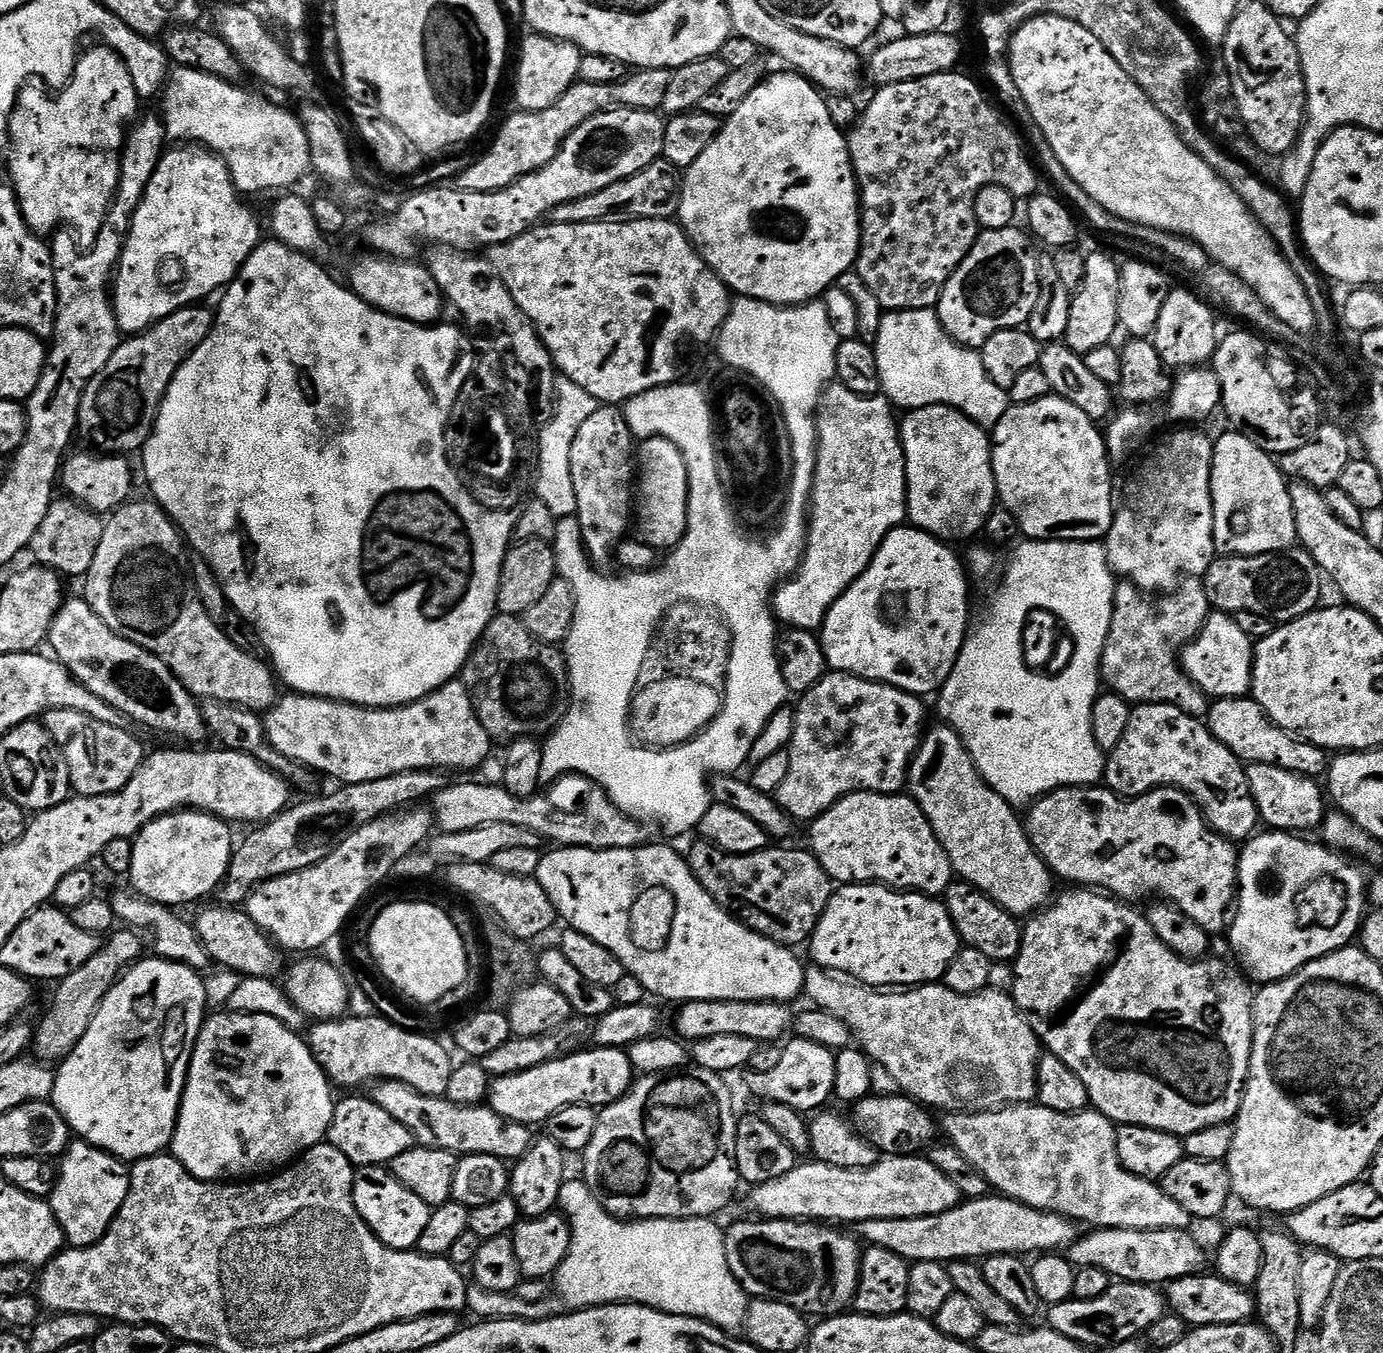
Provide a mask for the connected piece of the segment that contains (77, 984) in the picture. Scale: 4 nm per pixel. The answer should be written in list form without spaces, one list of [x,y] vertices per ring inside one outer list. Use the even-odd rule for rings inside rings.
[[[135,930],[113,931],[101,943],[98,954],[94,954],[90,962],[78,966],[74,974],[55,985],[56,997],[53,998],[48,1013],[41,1018],[40,1025],[37,1023],[34,1028],[31,1051],[35,1059],[49,1066],[55,1065],[66,1059],[74,1050],[74,1046],[78,1046],[78,1042],[82,1042],[82,1034],[90,1030],[90,1022],[94,1022],[94,1014],[106,994],[110,994],[116,981],[145,955],[146,944],[140,940],[143,940],[141,933]]]

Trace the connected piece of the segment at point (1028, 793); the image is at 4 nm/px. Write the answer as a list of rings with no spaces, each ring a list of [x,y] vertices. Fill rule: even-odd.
[[[1025,539],[1016,550],[1017,552],[1012,556],[1012,561],[1008,564],[1008,569],[1004,572],[1004,581],[1001,582],[1000,589],[997,590],[996,597],[993,598],[992,605],[989,606],[988,613],[984,616],[984,621],[977,628],[975,625],[971,629],[970,635],[965,639],[962,650],[956,659],[954,670],[943,688],[940,689],[938,699],[940,699],[940,712],[944,715],[943,723],[960,735],[960,741],[964,743],[964,749],[972,755],[976,768],[984,777],[984,783],[989,784],[1006,803],[1013,806],[1021,806],[1020,804],[1028,806],[1046,793],[1059,788],[1096,786],[1101,783],[1106,753],[1098,746],[1098,742],[1094,742],[1092,711],[1096,697],[1102,692],[1100,659],[1102,658],[1102,650],[1106,646],[1106,638],[1110,634],[1110,618],[1112,617],[1117,581],[1114,579],[1111,566],[1108,565],[1108,551],[1105,550],[1103,543],[1094,540]],[[1045,610],[1047,612],[1060,612],[1060,616],[1065,616],[1068,619],[1068,624],[1072,624],[1072,632],[1076,632],[1076,640],[1080,640],[1080,652],[1076,652],[1076,664],[1072,664],[1072,668],[1068,668],[1068,673],[1065,676],[1060,676],[1060,680],[1036,680],[1034,677],[1028,676],[1028,672],[1024,672],[1024,664],[1020,664],[1020,620],[1024,620],[1024,612],[1044,612]]]

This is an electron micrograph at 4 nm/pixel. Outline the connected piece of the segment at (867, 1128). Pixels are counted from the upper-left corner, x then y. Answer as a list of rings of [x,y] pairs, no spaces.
[[[907,1094],[870,1095],[864,1100],[859,1100],[851,1112],[850,1123],[853,1129],[863,1136],[877,1153],[884,1156],[911,1156],[923,1153],[923,1148],[927,1149],[933,1143],[931,1140],[935,1138],[936,1132],[938,1136],[937,1121],[936,1124],[932,1121],[933,1113]]]

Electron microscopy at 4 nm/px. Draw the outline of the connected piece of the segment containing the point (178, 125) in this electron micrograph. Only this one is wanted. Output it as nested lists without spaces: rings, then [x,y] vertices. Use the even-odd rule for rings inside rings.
[[[177,67],[175,71],[168,77],[167,85],[162,93],[162,101],[164,100],[164,112],[162,111],[162,119],[164,122],[164,130],[167,139],[172,142],[195,142],[197,145],[203,146],[216,153],[225,164],[228,165],[232,181],[236,183],[236,189],[242,194],[249,194],[248,192],[272,192],[275,188],[284,188],[280,190],[292,190],[296,183],[303,178],[304,175],[309,175],[312,159],[310,158],[310,146],[306,138],[306,130],[303,124],[300,123],[300,117],[295,111],[287,112],[284,108],[279,108],[276,104],[271,104],[268,100],[263,100],[260,96],[255,96],[252,92],[247,92],[244,88],[239,88],[239,83],[223,80],[217,76],[211,76],[205,72],[199,72],[193,68]]]

